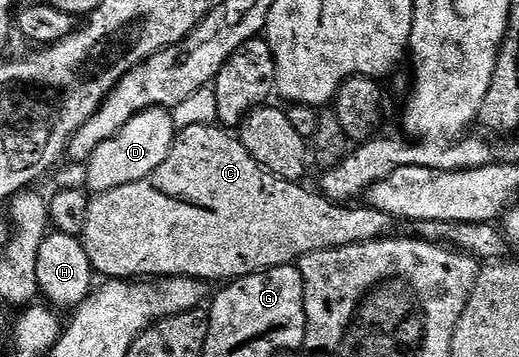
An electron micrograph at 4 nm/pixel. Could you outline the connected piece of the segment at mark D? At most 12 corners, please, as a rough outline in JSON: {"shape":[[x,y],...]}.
{"shape":[[168,109],[135,115],[91,151],[96,195],[147,179],[179,130]]}

